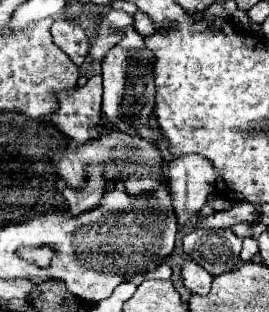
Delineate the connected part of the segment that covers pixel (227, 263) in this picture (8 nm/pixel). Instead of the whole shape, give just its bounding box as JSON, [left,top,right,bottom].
[183,229,241,275]

